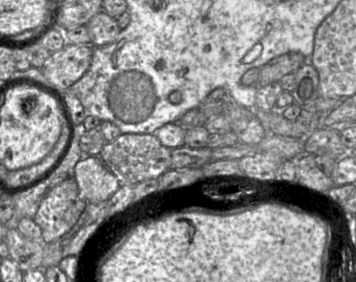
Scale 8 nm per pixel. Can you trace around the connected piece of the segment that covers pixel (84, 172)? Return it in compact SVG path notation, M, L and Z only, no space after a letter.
M83 156L74 168L74 179L81 199L87 203L107 201L120 188L118 179L99 156Z

